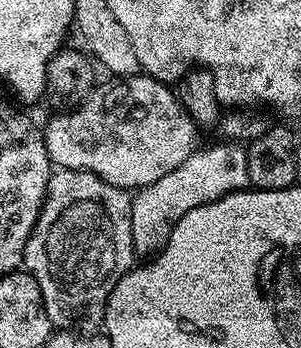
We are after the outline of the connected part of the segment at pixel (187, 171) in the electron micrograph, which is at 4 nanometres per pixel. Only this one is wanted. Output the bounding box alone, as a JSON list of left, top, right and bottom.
[131,142,251,258]

